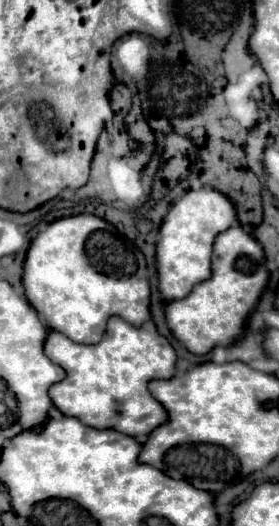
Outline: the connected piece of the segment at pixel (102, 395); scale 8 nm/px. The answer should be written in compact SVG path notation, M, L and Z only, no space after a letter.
M113 315L97 345L73 343L63 333L51 329L45 337L43 353L65 371L65 379L49 387L49 399L63 415L77 417L93 429L115 429L139 443L167 421L167 411L147 389L147 381L171 379L175 371L177 355L163 335L149 333Z

